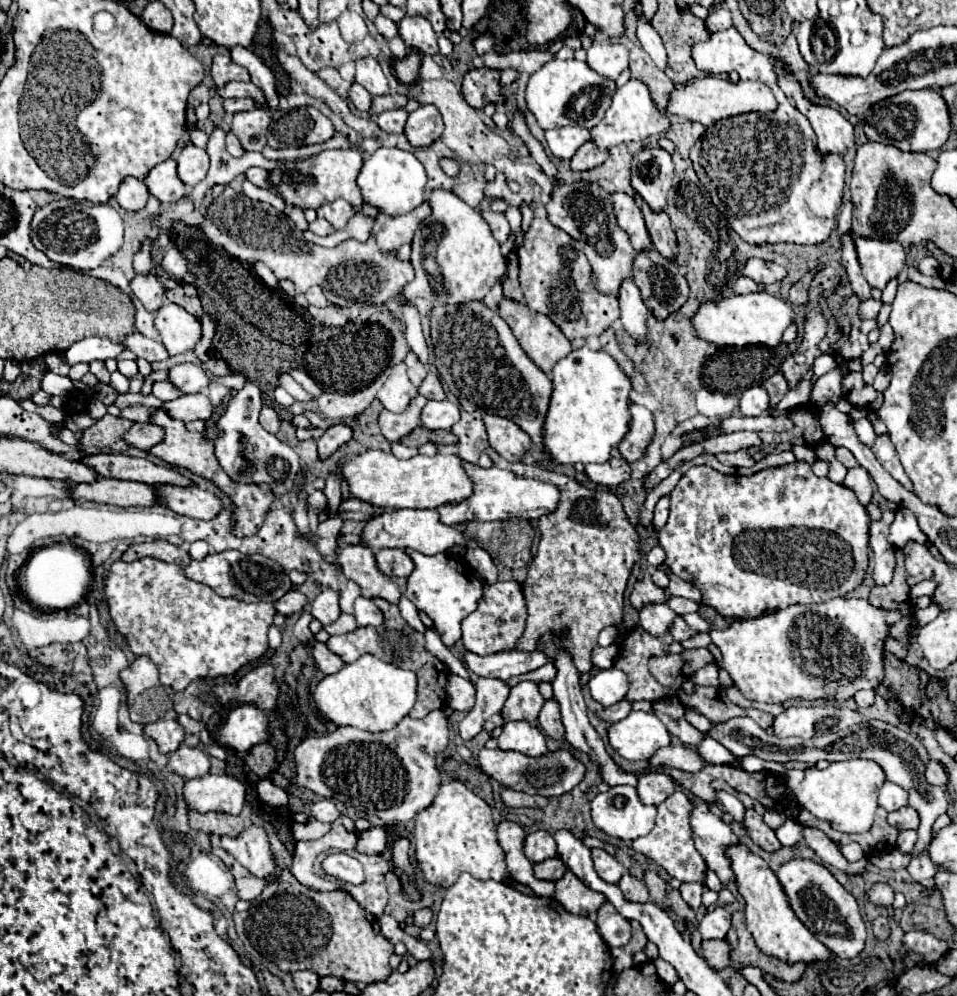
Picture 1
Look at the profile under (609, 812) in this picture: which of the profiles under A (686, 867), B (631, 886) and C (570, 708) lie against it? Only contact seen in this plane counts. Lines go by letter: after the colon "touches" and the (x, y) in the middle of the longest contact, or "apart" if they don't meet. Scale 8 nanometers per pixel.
A: touches (651, 828)
B: apart
C: touches (623, 785)

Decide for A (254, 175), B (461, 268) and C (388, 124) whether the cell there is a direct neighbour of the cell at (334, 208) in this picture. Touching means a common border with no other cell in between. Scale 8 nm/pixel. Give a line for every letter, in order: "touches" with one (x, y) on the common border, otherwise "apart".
A: apart
B: apart
C: apart

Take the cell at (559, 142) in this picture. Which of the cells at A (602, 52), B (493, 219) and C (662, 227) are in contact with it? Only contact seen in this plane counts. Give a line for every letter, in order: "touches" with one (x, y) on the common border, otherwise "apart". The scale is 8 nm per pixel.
A: apart
B: apart
C: apart

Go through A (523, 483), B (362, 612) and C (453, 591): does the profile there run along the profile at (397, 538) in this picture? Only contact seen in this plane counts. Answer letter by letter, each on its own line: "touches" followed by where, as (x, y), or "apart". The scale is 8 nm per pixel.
A: touches (443, 522)
B: apart
C: touches (422, 552)

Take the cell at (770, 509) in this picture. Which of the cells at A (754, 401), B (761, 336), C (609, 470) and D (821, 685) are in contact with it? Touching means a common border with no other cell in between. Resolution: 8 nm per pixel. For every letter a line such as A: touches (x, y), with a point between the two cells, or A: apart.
A: apart
B: apart
C: apart
D: touches (788, 606)

